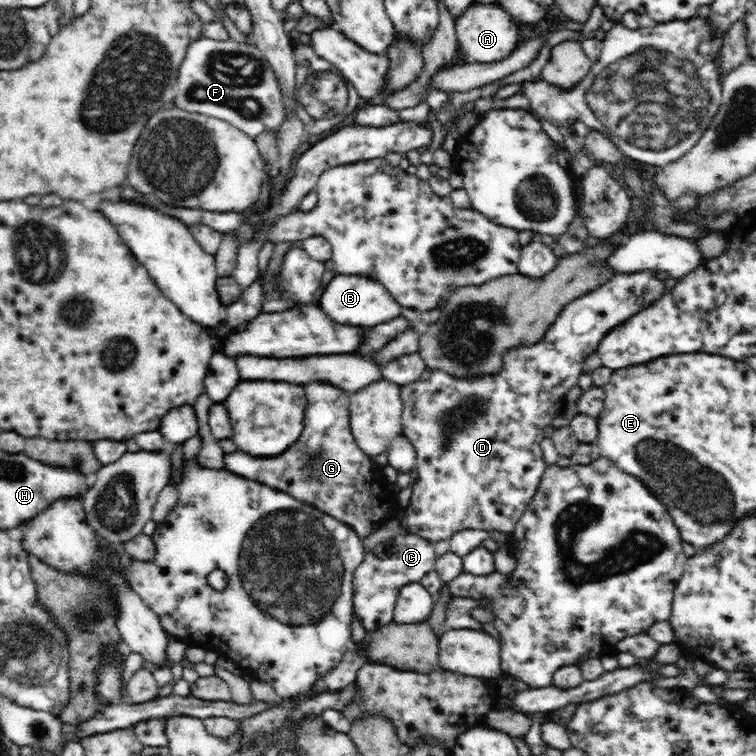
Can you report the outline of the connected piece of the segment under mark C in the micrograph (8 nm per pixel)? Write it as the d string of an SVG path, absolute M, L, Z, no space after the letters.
M405 532L378 543L365 554L364 560L355 568L352 601L354 616L366 632L371 633L393 622L393 610L400 589L409 582L420 582L425 574L435 570L435 562L434 544Z

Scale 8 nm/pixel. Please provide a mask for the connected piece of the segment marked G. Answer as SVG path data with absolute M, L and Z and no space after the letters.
M316 381L306 384L304 390L308 396L304 432L288 452L274 458L254 458L237 450L221 455L221 462L226 472L288 492L296 500L343 521L364 540L376 526L396 517L396 492L392 493L390 484L377 474L375 460L356 444L349 425L350 393Z

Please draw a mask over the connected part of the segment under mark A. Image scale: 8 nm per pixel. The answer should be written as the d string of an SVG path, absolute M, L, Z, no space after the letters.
M492 3L474 4L465 9L455 20L455 35L462 50L466 52L466 62L491 63L504 60L522 40L512 18L505 9Z

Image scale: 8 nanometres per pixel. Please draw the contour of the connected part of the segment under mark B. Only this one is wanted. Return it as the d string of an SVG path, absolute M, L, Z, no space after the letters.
M336 274L319 293L316 303L337 324L366 326L367 330L394 320L399 316L401 308L381 283L360 275Z

